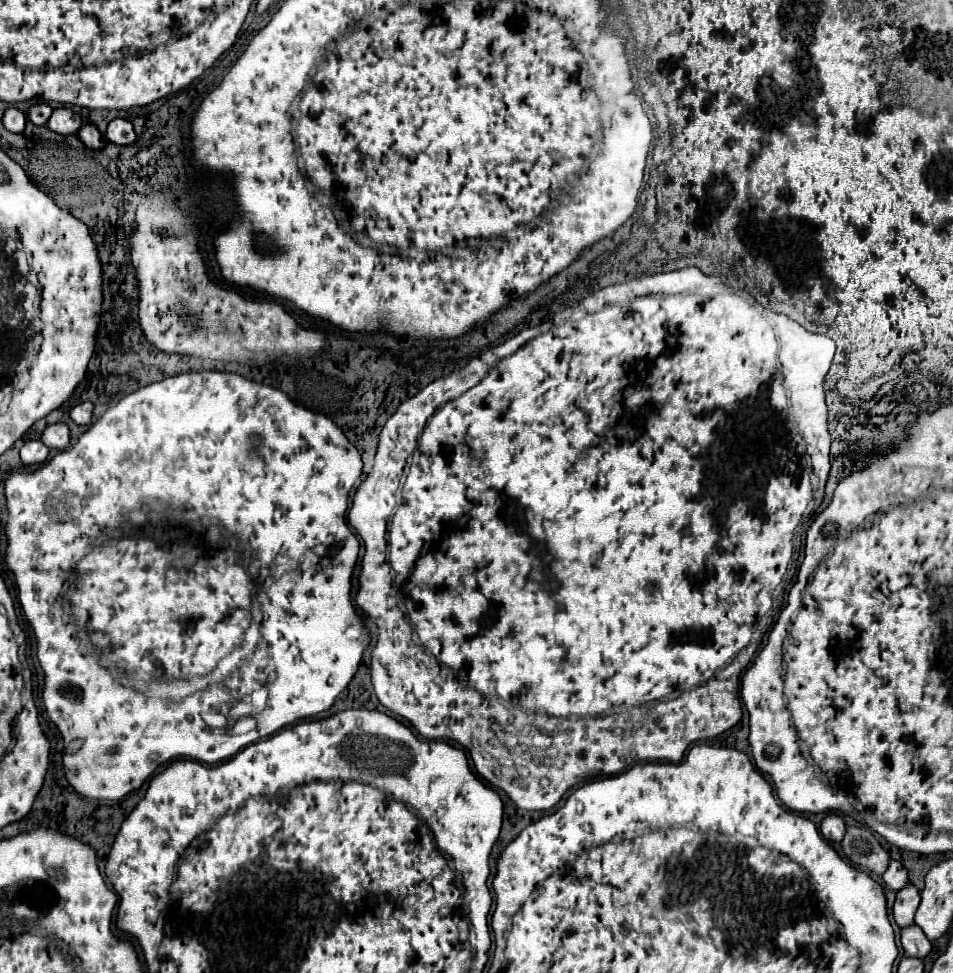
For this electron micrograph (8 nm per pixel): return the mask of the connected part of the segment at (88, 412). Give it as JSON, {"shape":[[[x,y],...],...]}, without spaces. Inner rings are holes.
{"shape":[[[84,401],[80,405],[76,405],[72,411],[70,411],[70,417],[76,425],[88,425],[92,421],[92,409],[94,405],[90,401]]]}

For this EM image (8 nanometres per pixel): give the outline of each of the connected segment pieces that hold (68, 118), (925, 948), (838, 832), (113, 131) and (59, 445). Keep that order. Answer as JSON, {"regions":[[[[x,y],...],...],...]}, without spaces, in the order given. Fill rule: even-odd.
{"regions":[[[[58,107],[58,109],[52,111],[46,125],[48,125],[48,129],[52,129],[54,133],[60,133],[60,135],[76,135],[78,125],[82,125],[82,119],[72,109]]],[[[908,925],[902,929],[902,947],[910,957],[926,957],[932,949],[928,937],[924,937],[918,925]]],[[[828,813],[820,825],[820,831],[830,843],[840,843],[846,831],[846,821],[836,813]]],[[[112,119],[108,123],[108,131],[106,131],[106,139],[116,143],[116,145],[130,145],[136,139],[136,133],[132,129],[132,123],[126,119]]],[[[66,423],[48,425],[42,433],[42,443],[48,445],[50,449],[64,449],[64,447],[68,447],[68,441],[70,441],[70,431],[68,431]]]]}

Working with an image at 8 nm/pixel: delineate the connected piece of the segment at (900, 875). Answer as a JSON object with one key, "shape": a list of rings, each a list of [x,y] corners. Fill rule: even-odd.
{"shape":[[[892,859],[888,869],[886,869],[886,873],[882,875],[882,879],[892,891],[900,891],[908,883],[908,871],[898,861]]]}

